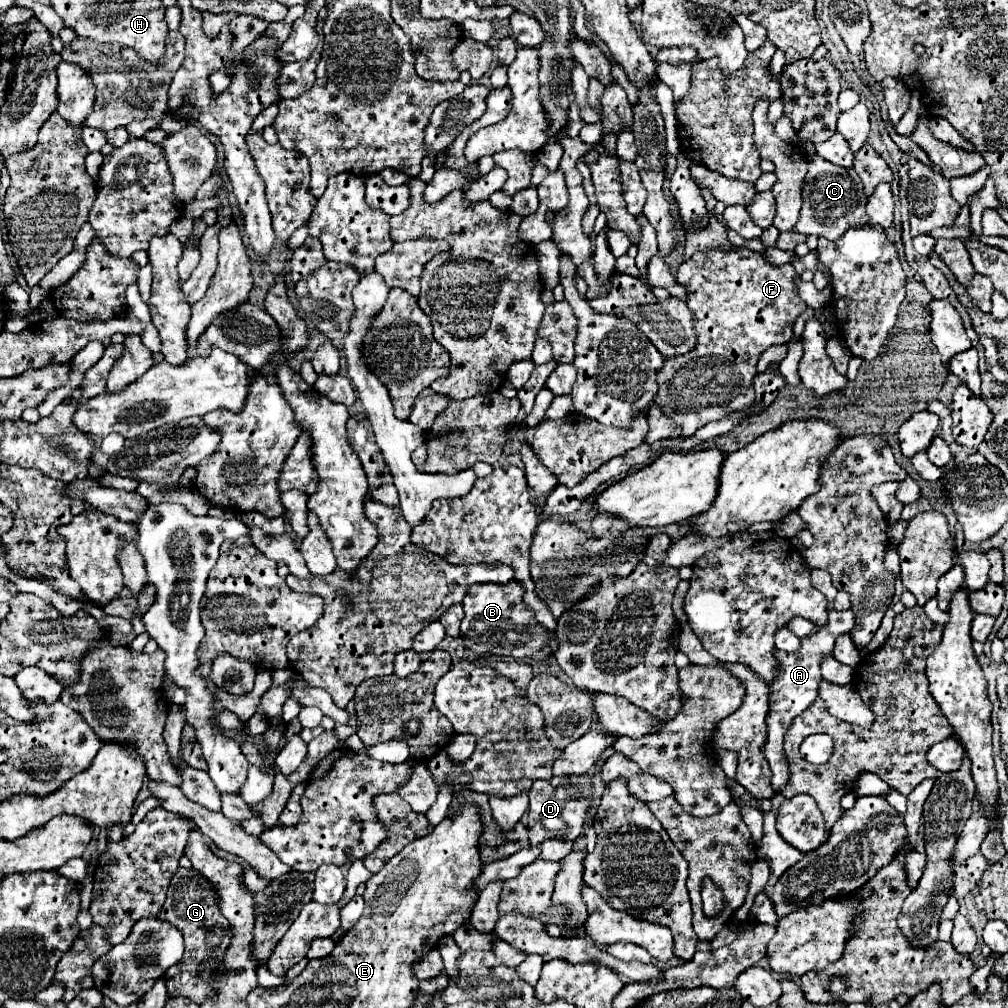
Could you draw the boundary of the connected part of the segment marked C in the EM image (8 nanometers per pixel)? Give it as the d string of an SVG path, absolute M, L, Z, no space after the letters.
M812 155L808 159L808 173L804 179L802 195L804 195L804 205L800 209L800 219L796 223L796 229L792 229L796 233L818 235L836 241L850 227L862 227L868 223L868 215L864 211L866 197L860 185L860 177L854 169L844 169L840 165L824 161L818 155Z

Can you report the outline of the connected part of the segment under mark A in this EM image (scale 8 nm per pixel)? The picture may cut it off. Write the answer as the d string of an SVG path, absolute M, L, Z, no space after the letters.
M828 609L828 625L824 625L824 629L820 629L820 625L816 625L816 631L808 637L800 639L800 649L796 653L778 653L776 649L776 661L780 661L778 669L776 669L776 677L770 685L770 709L766 715L766 725L768 725L768 737L766 743L760 747L760 751L764 753L766 761L770 763L772 769L772 789L780 791L782 787L788 785L790 781L790 769L788 769L788 759L784 757L784 733L788 731L790 723L794 717L798 717L804 709L808 709L808 705L812 705L812 701L818 697L820 691L820 663L824 661L824 657L828 653L832 653L836 635L840 633L850 633L854 625L854 613L852 611L834 611Z

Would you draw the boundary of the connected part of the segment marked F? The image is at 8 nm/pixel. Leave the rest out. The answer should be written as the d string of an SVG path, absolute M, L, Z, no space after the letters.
M746 247L694 253L680 265L676 281L686 287L686 305L696 321L696 349L680 357L666 359L664 367L658 373L658 393L654 397L654 403L658 403L662 413L682 429L682 437L692 437L700 427L710 421L718 421L730 411L752 409L752 377L756 375L758 355L774 343L788 343L796 317L806 309L806 303L798 297L792 283L794 277L796 273L790 263L772 267L760 253L754 253Z

